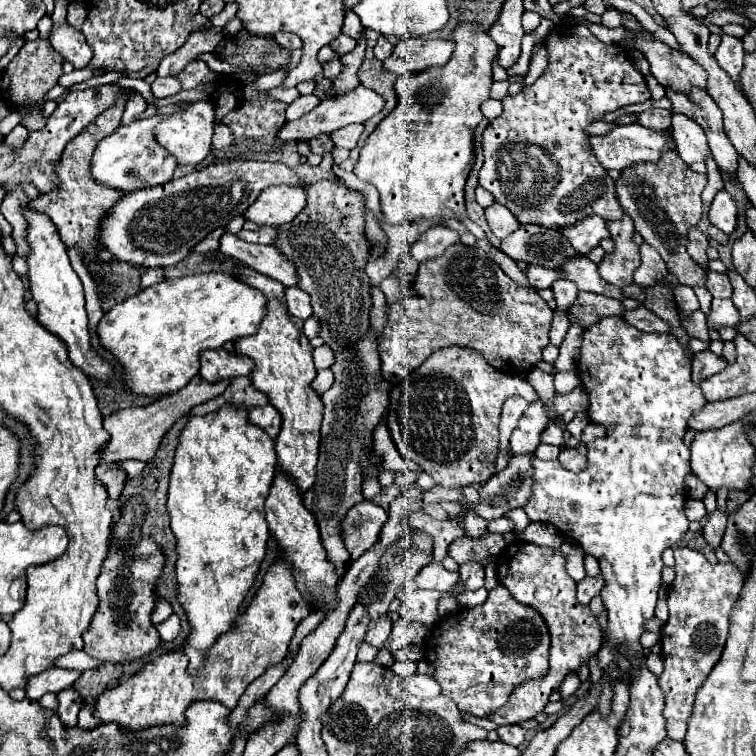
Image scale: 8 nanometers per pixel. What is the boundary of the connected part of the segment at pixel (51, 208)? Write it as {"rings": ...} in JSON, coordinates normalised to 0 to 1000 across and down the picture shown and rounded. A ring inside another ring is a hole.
{"rings":[[[159,130],[148,143],[138,146],[138,151],[132,151],[122,161],[122,167],[116,167],[108,177],[103,177],[95,188],[90,188],[90,193],[79,209],[79,217],[74,220],[79,246],[63,257],[53,257],[48,265],[40,267],[40,272],[45,278],[58,280],[71,294],[79,315],[87,320],[90,328],[101,328],[108,341],[119,341],[122,347],[127,347],[124,341],[132,336],[132,331],[138,331],[138,325],[132,325],[132,291],[138,291],[138,283],[143,283],[143,278],[148,278],[148,272],[164,259],[164,254],[138,249],[122,235],[119,206],[124,204],[132,185],[138,185],[140,180],[153,175],[153,169],[159,167],[159,159],[161,159],[164,140],[167,140],[167,132]]]}

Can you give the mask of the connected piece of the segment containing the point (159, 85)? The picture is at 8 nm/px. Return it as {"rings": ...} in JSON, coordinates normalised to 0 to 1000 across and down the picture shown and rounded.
{"rings":[[[222,101],[222,103],[206,103],[201,111],[201,122],[206,130],[222,130],[230,127],[241,119],[241,111],[233,101]]]}

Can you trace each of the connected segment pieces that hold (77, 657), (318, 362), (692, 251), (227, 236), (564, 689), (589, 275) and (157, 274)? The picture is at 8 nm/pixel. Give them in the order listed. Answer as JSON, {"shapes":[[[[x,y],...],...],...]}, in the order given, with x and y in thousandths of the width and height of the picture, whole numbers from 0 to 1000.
{"shapes":[[[[98,860],[98,862],[90,862],[87,868],[77,870],[77,873],[74,873],[74,881],[111,889],[111,886],[119,886],[119,884],[132,881],[132,876],[124,873],[124,870],[119,870],[114,862],[101,862],[101,860]]],[[[423,458],[415,463],[415,484],[423,489],[423,487],[437,487],[442,481],[442,471],[439,471],[439,463],[434,458]]],[[[915,302],[910,310],[910,336],[915,339],[918,347],[923,347],[929,354],[937,357],[934,328],[937,328],[937,312],[931,307],[926,307],[923,302]]],[[[299,304],[291,315],[291,333],[310,339],[315,344],[323,344],[339,360],[354,362],[357,368],[373,373],[376,378],[392,378],[392,373],[394,373],[392,357],[362,325],[328,323],[328,320],[317,317],[312,310]]],[[[762,892],[749,894],[749,899],[746,899],[743,907],[741,907],[741,918],[743,918],[743,923],[754,923],[754,921],[765,913],[765,907],[767,907],[767,899],[765,899]]],[[[775,339],[757,341],[754,347],[749,347],[743,352],[743,357],[749,360],[746,368],[757,370],[765,378],[765,384],[770,384],[770,386],[786,386],[786,389],[796,389],[796,392],[804,392],[804,394],[825,397],[823,381],[799,373],[799,368],[794,368],[791,349],[786,349]]],[[[180,352],[185,360],[185,370],[188,370],[188,381],[196,381],[212,370],[217,370],[217,357],[212,354],[193,354],[193,352]]]]}

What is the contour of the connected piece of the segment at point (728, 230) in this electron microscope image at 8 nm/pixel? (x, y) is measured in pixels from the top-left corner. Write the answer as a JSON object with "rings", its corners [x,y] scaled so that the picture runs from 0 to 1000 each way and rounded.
{"rings":[[[952,251],[937,278],[937,291],[939,296],[950,299],[958,310],[968,310],[974,304],[974,291],[976,291],[976,275],[974,275],[974,267],[971,262],[960,254],[960,251]]]}

